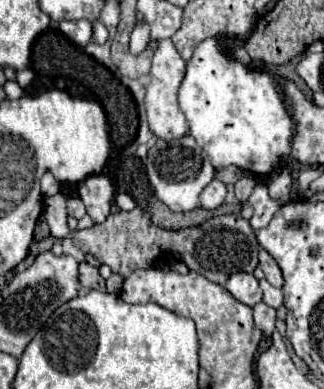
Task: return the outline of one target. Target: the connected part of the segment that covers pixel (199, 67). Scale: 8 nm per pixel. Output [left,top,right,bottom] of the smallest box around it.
[178,38,294,178]

